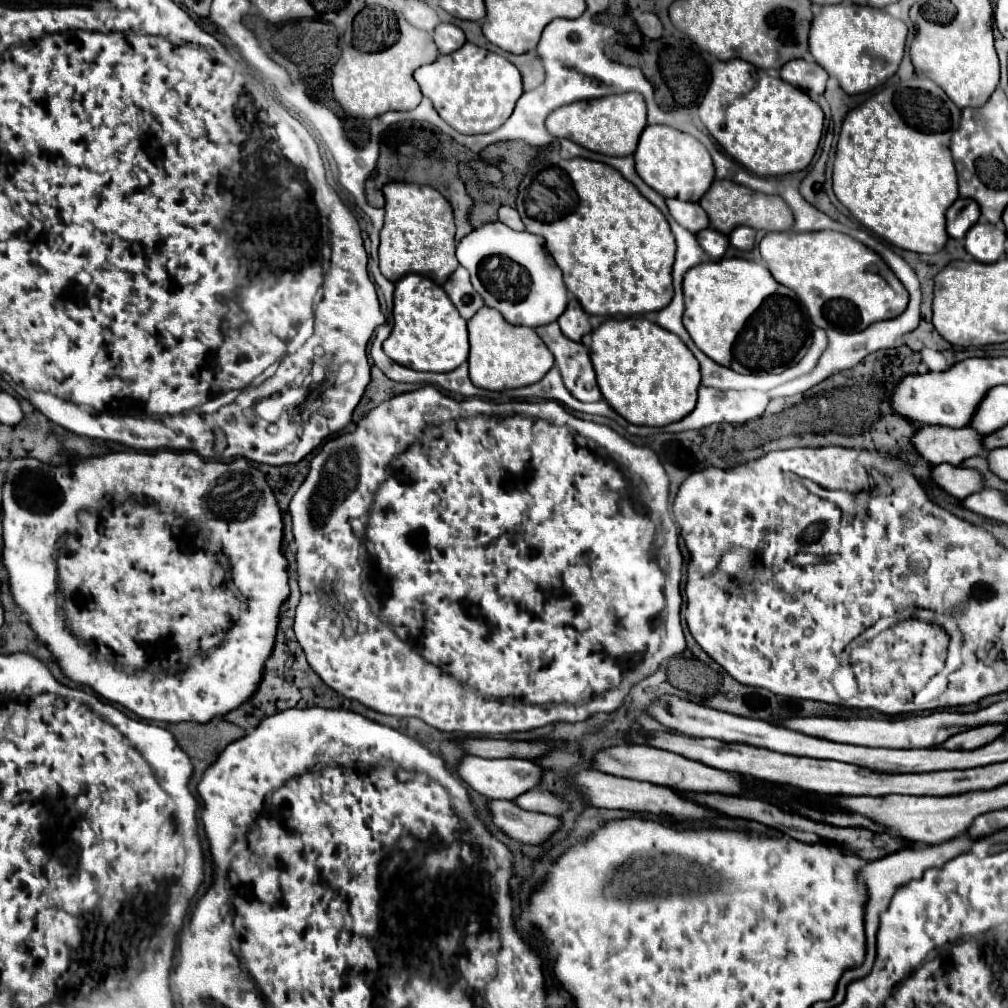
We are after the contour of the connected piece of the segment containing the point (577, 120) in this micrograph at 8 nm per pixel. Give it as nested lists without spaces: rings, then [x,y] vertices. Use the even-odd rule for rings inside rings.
[[[622,93],[622,95],[608,95],[602,99],[576,101],[558,107],[546,119],[546,129],[550,135],[566,137],[590,151],[612,157],[632,155],[644,127],[646,127],[646,103],[638,93]]]

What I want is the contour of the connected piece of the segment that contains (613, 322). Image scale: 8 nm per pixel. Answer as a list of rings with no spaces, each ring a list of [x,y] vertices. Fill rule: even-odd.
[[[644,317],[606,319],[592,331],[590,359],[604,399],[634,425],[664,427],[692,413],[696,405],[700,385],[696,357],[674,333]]]

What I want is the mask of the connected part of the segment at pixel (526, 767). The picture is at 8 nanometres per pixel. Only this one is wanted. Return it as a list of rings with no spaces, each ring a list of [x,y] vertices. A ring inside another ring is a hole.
[[[464,755],[458,765],[458,775],[480,795],[488,799],[516,799],[518,795],[530,791],[540,783],[540,767],[528,759],[484,759],[484,757],[474,757],[474,755]]]

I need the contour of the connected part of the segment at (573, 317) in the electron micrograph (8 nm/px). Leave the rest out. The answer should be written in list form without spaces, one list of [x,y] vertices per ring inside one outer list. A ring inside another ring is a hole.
[[[572,299],[568,303],[568,307],[566,307],[566,311],[558,317],[558,325],[560,325],[562,333],[566,337],[570,337],[572,341],[580,341],[586,333],[592,331],[588,315],[586,315],[586,311],[582,309],[582,305],[576,299]]]

